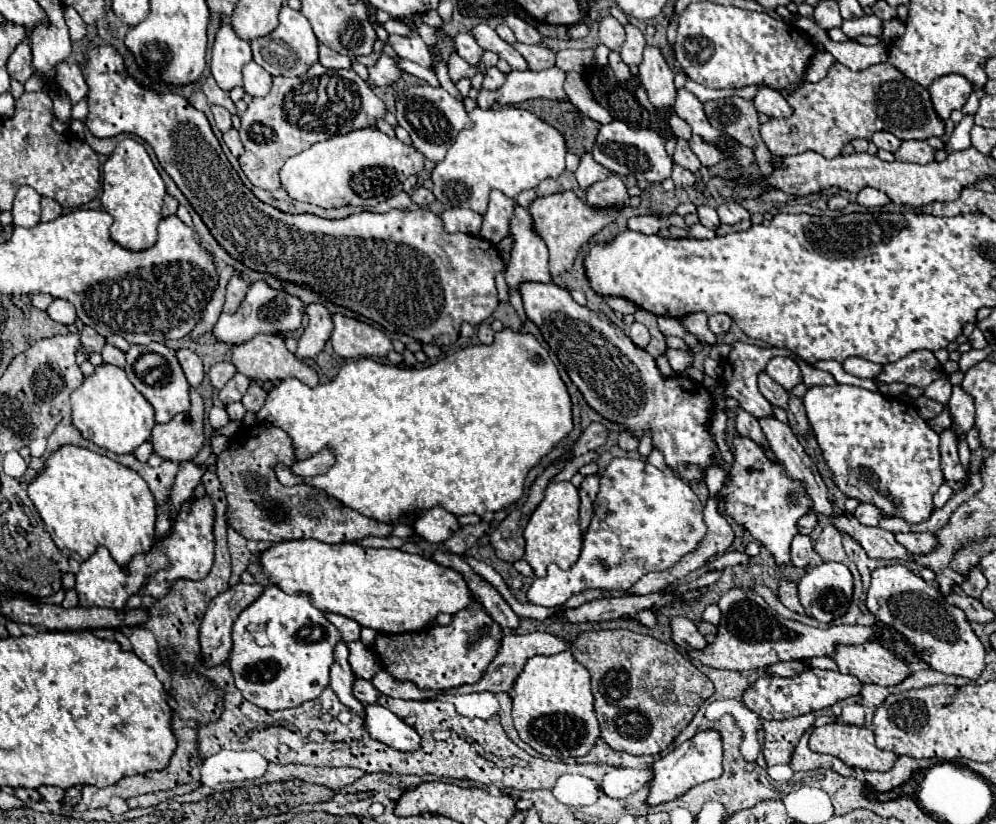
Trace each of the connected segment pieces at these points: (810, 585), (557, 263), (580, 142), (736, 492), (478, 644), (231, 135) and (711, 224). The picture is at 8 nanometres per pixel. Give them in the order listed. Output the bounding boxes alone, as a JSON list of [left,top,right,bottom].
[[797,563,853,623],[529,191,621,277],[517,99,601,155],[719,435,813,565],[371,607,501,691],[223,129,243,157],[697,205,719,229]]

